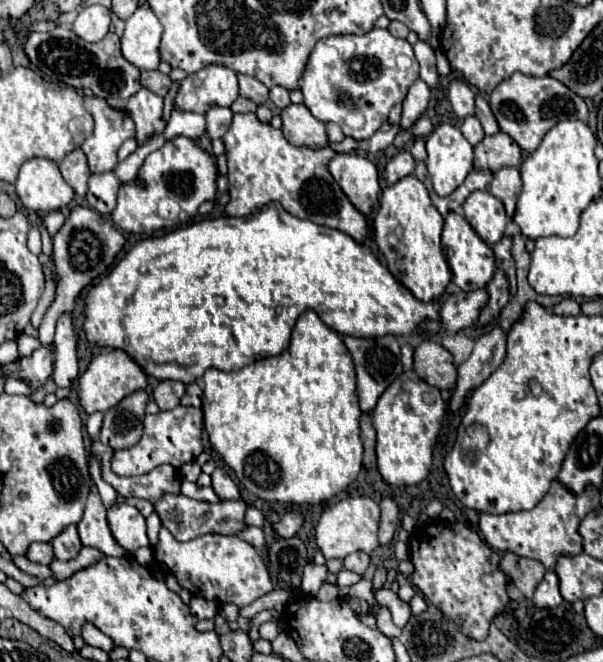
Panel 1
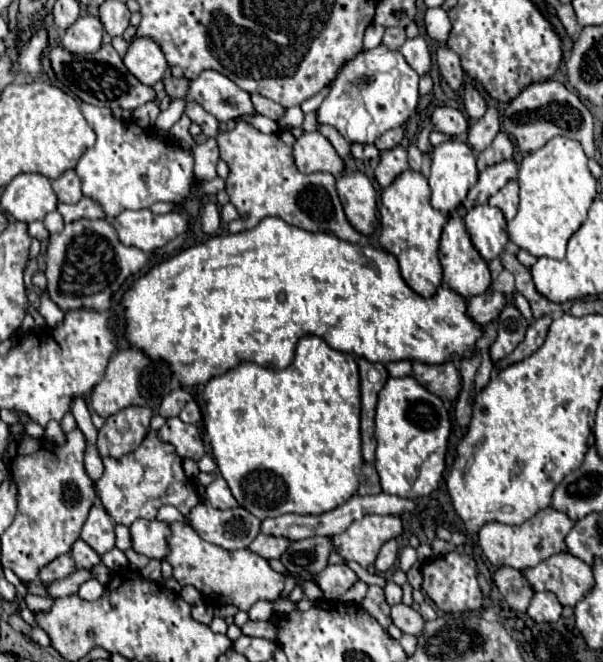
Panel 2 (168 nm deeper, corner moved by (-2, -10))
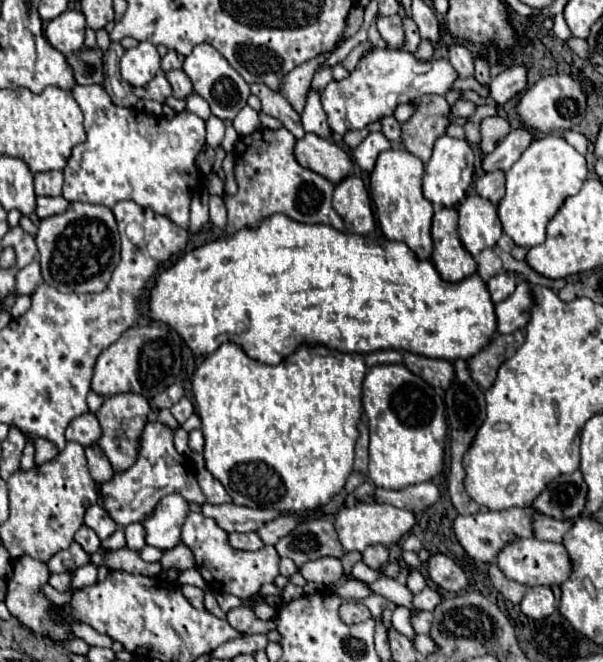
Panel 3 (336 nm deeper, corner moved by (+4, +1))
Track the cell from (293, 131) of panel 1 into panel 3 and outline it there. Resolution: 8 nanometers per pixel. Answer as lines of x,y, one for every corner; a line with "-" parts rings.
306,134
302,140
296,142
294,156
298,164
310,168
312,172
318,172
332,184
338,184
338,180
344,180
352,174
352,162
348,154
332,140
314,134

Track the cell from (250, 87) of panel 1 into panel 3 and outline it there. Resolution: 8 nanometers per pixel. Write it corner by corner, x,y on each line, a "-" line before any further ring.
250,84
250,90
252,90
254,96
260,98
264,114
280,120
298,140
306,134
304,128
302,128
302,122
300,122
300,114
292,110
288,100
280,92
266,88
266,84

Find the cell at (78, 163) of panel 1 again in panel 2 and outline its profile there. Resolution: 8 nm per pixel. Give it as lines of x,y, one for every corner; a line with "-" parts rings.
74,169
66,171
60,179
54,179
52,187
60,203
78,203
84,197
84,193
80,191
80,177
76,175

